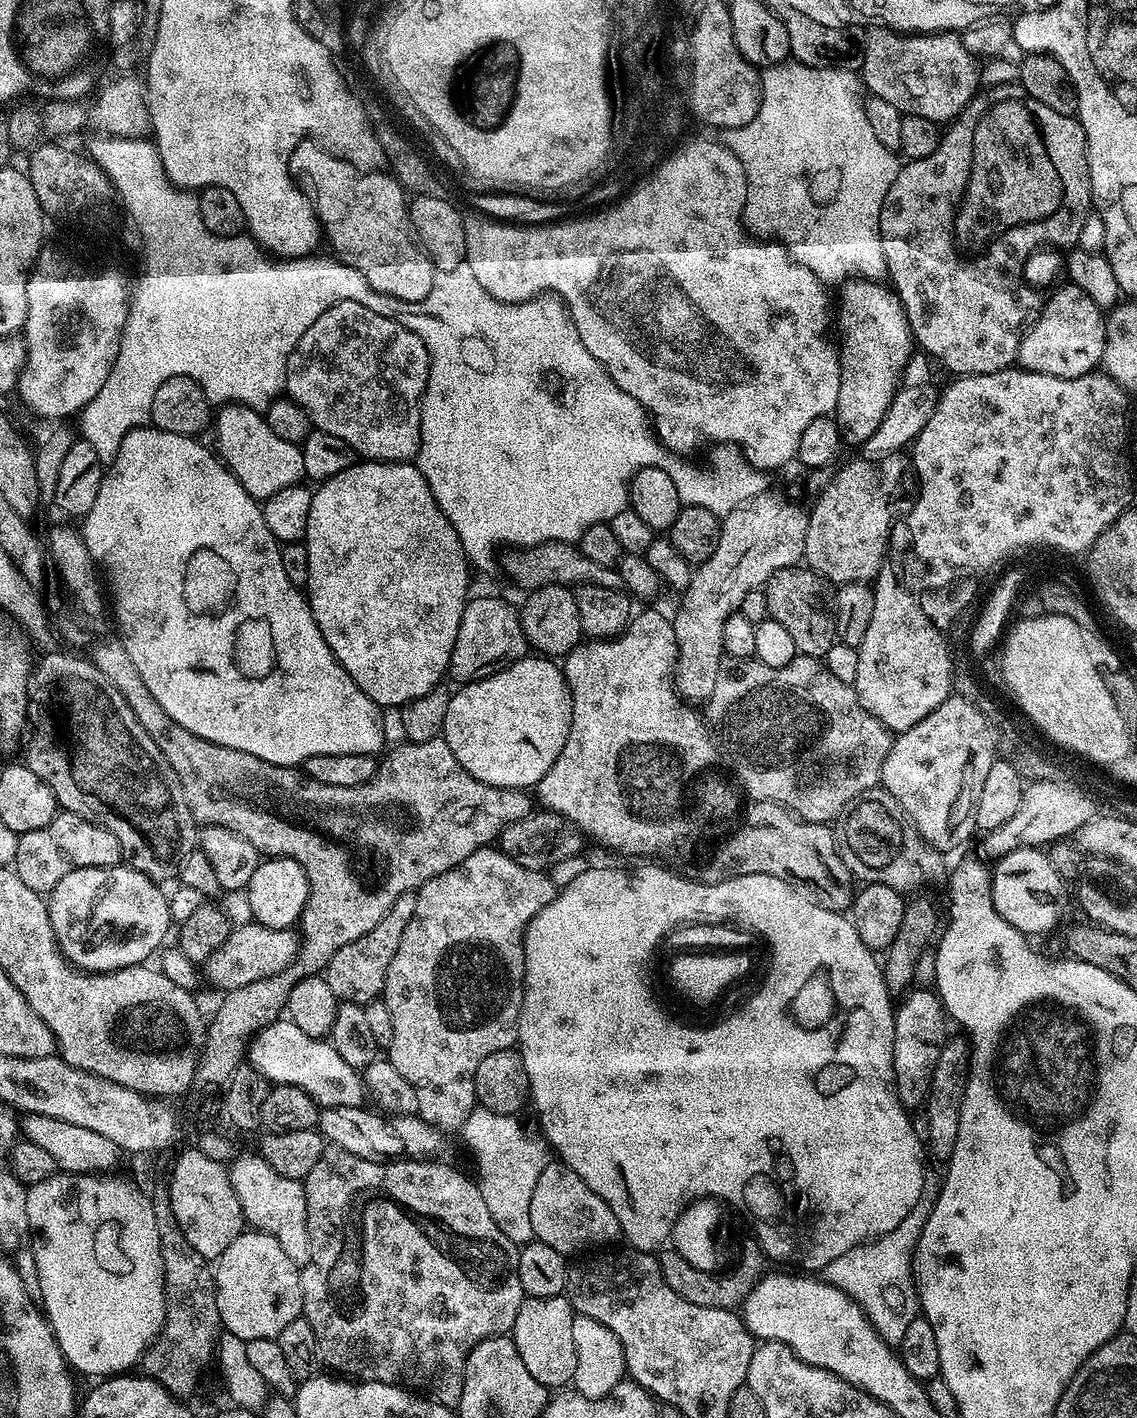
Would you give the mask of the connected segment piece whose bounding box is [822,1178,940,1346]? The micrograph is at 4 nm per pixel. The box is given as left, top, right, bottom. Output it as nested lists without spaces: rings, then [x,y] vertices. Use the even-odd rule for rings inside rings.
[[[932,1178],[925,1179],[924,1189],[914,1210],[910,1210],[910,1214],[906,1214],[906,1218],[902,1218],[902,1222],[898,1222],[894,1230],[877,1236],[875,1240],[855,1244],[850,1250],[846,1250],[846,1254],[842,1254],[842,1258],[834,1258],[834,1262],[830,1262],[822,1270],[823,1279],[838,1290],[845,1292],[863,1310],[877,1334],[887,1344],[893,1346],[900,1345],[902,1337],[906,1334],[906,1326],[910,1326],[910,1322],[914,1322],[914,1318],[918,1315],[918,1285],[914,1279],[914,1257],[920,1235],[939,1193],[940,1184],[932,1181]]]

